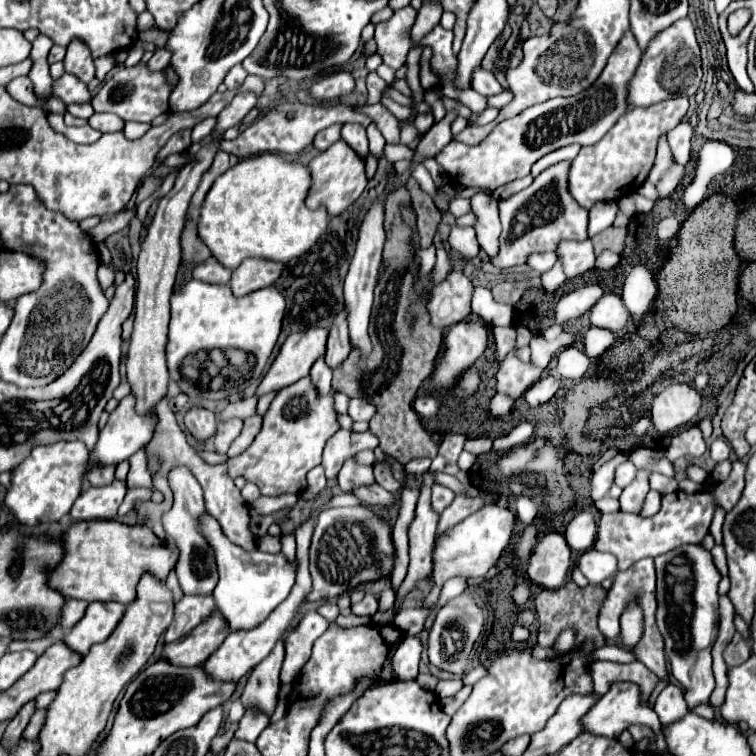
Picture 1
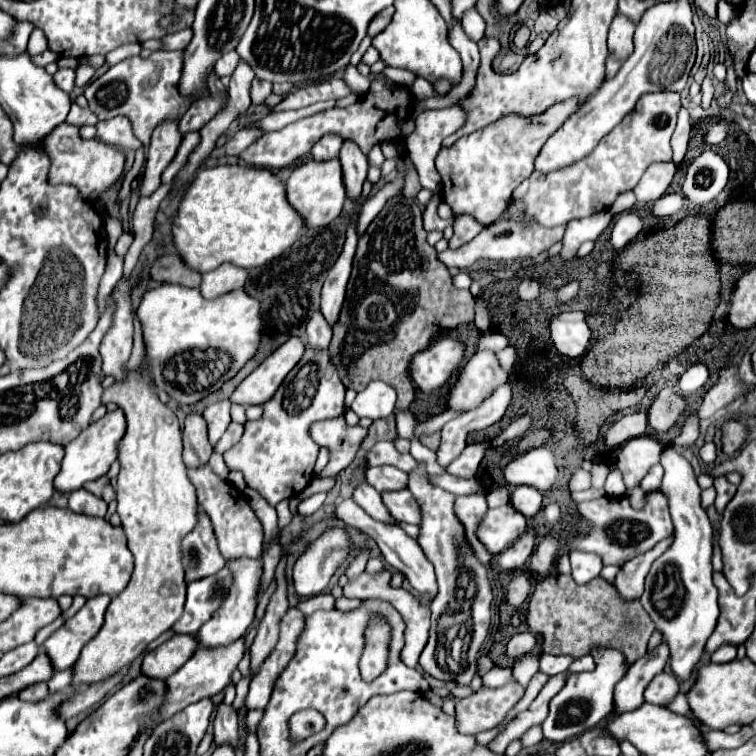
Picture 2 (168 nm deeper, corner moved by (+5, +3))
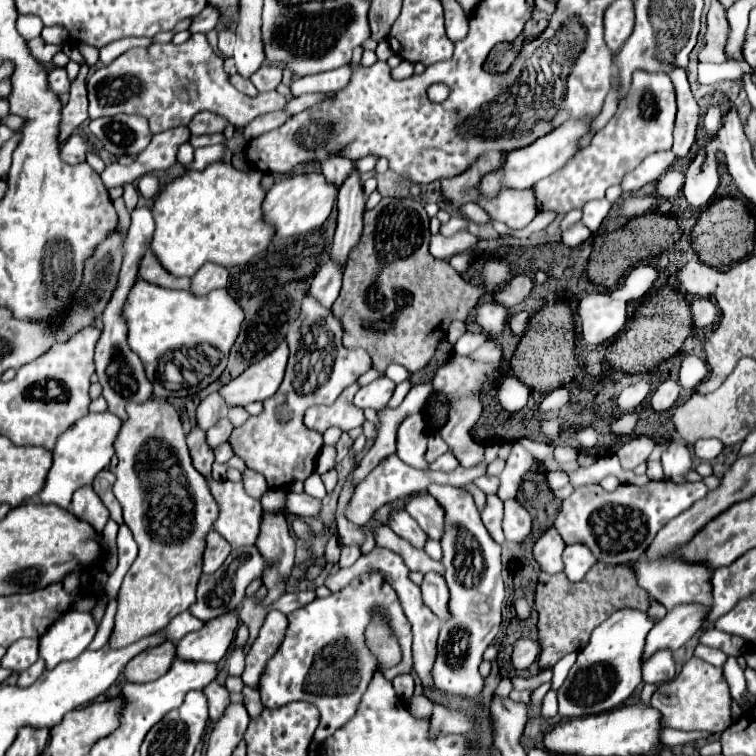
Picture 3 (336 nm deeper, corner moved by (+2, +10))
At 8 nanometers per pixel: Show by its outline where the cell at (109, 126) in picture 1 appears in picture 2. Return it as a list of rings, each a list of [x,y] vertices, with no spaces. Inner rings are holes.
[[[123,115],[99,121],[97,123],[97,139],[103,143],[115,145],[123,151],[135,151],[137,147],[141,147],[141,141],[133,135],[131,123]]]

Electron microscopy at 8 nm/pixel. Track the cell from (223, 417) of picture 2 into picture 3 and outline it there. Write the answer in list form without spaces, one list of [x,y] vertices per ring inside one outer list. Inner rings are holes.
[[[218,392],[208,394],[198,406],[196,406],[196,426],[202,430],[212,428],[220,418],[228,414],[226,402],[222,402],[222,396]]]

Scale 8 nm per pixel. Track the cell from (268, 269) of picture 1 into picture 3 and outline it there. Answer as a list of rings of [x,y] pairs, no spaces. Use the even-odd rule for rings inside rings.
[[[204,264],[192,278],[190,292],[194,296],[204,296],[214,288],[226,288],[228,284],[228,270],[218,266],[218,264]]]

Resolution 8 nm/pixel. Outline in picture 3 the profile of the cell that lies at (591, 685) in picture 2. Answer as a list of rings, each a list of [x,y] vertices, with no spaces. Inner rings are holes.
[[[622,608],[614,612],[606,622],[602,622],[588,642],[588,646],[578,654],[576,664],[562,688],[558,690],[558,714],[562,718],[580,718],[590,714],[600,714],[618,708],[642,682],[642,654],[646,646],[646,634],[654,626],[648,612],[634,608]]]

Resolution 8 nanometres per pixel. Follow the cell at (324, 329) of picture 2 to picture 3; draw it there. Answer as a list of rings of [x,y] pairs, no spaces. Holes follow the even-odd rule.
[[[328,258],[328,262],[316,272],[310,294],[322,304],[322,306],[332,306],[334,300],[338,298],[338,290],[342,286],[342,274],[344,274],[344,264]]]

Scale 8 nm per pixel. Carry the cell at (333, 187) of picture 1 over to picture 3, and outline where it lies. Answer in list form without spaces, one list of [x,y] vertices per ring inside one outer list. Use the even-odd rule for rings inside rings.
[[[320,172],[294,174],[276,182],[272,190],[266,194],[264,204],[262,204],[262,218],[266,224],[274,228],[276,238],[306,234],[314,228],[320,228],[326,222],[326,218],[330,216],[334,208],[336,194],[338,194],[338,188],[330,186]]]

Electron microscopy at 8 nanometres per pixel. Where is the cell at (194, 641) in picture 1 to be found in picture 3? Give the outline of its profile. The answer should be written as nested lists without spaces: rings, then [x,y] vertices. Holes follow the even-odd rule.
[[[164,642],[162,646],[150,648],[134,656],[124,668],[124,678],[128,682],[152,682],[162,674],[166,674],[172,660],[174,660],[174,644]]]

